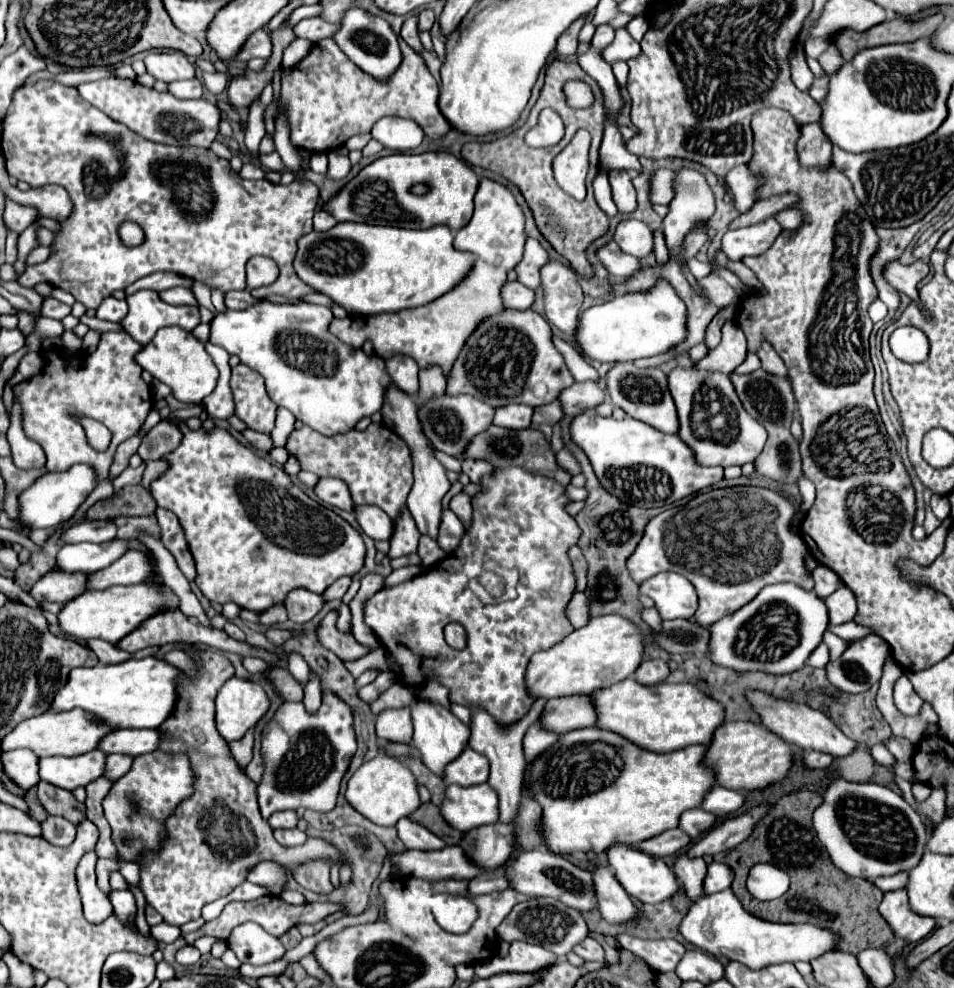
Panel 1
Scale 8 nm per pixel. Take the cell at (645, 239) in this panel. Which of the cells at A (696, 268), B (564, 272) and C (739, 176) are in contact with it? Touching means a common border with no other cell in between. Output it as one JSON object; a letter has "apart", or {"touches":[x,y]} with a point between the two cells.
{"A":"apart","B":"apart","C":"apart"}

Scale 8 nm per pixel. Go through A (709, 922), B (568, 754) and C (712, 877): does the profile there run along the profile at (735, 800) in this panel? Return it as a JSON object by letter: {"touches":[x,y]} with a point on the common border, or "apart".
{"A":"apart","B":{"touches":[705,794]},"C":"apart"}

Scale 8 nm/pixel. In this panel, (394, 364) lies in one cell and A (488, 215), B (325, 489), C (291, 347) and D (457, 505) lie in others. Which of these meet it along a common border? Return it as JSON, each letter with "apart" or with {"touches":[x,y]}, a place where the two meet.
{"A":{"touches":[405,355]},"B":"apart","C":{"touches":[387,372]},"D":"apart"}

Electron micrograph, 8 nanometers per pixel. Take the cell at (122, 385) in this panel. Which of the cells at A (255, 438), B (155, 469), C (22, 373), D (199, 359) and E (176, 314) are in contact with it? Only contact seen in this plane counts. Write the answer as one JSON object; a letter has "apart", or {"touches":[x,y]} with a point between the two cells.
{"A":"apart","B":"apart","C":{"touches":[33,374]},"D":{"touches":[135,360]},"E":{"touches":[132,337]}}

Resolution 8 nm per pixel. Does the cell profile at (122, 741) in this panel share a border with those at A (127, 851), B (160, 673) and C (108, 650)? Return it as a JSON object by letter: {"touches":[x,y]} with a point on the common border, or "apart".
{"A":{"touches":[146,753]},"B":{"touches":[134,728]},"C":"apart"}

